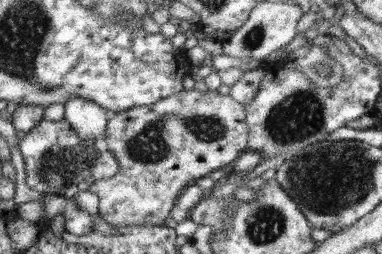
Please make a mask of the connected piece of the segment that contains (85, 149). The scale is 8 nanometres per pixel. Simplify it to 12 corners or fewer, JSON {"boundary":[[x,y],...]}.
{"boundary":[[42,119],[18,145],[32,190],[63,194],[91,175],[95,141]]}

